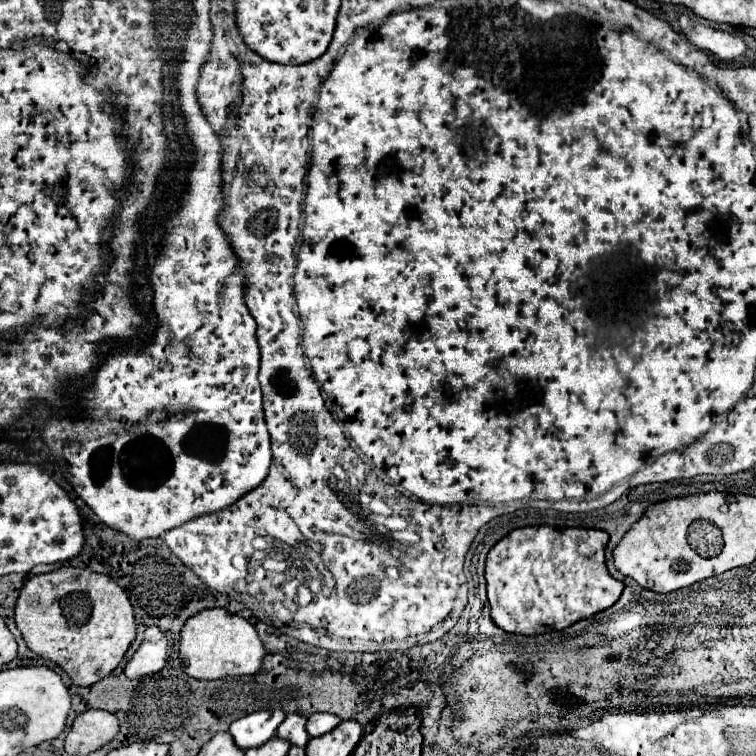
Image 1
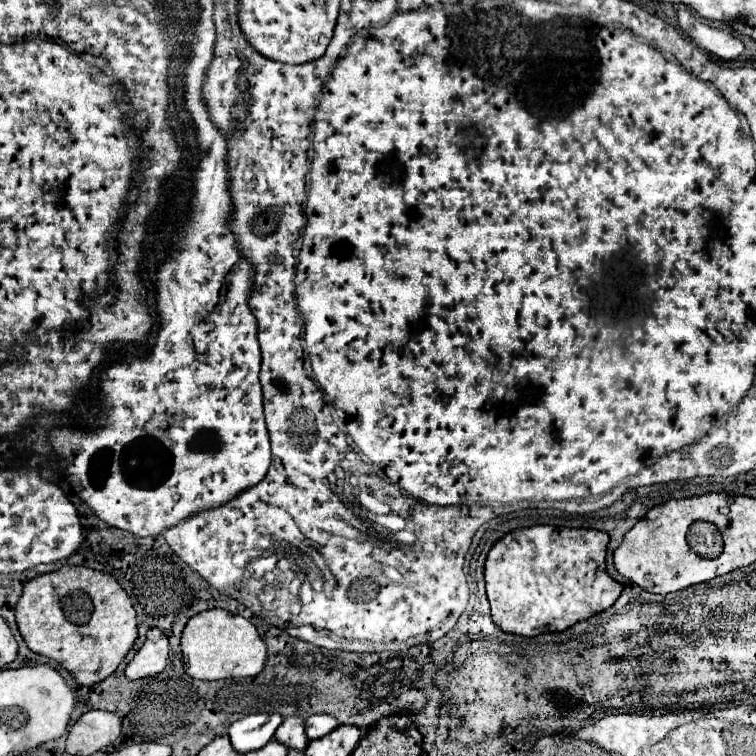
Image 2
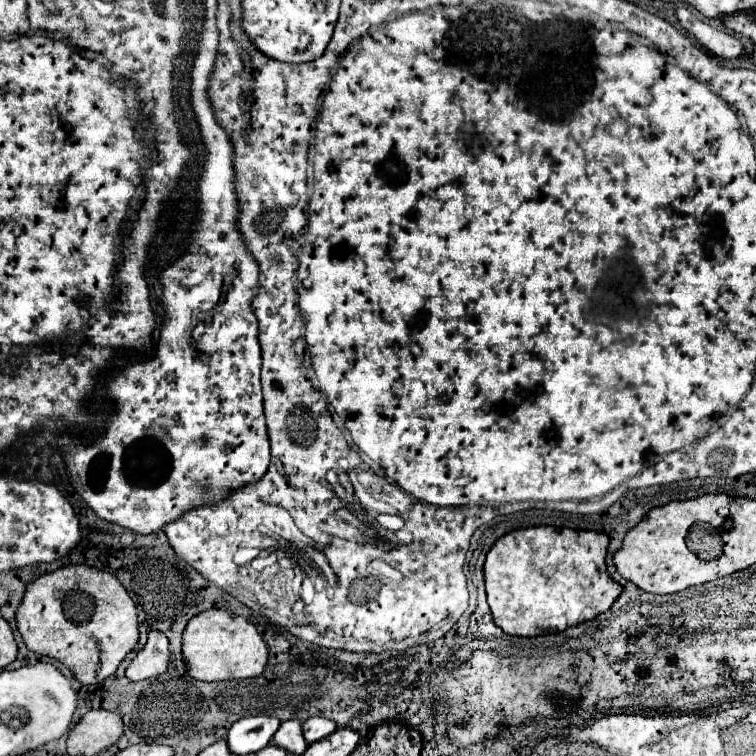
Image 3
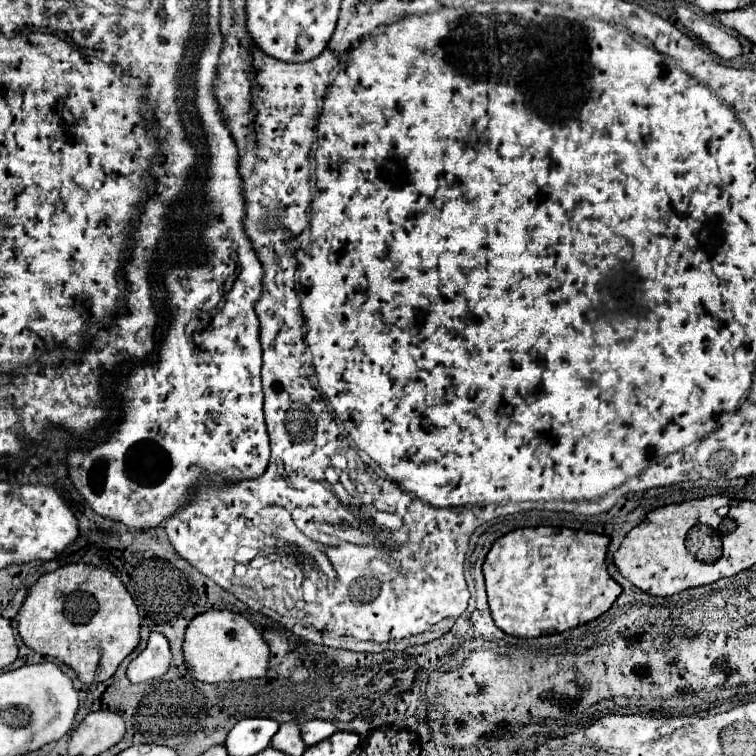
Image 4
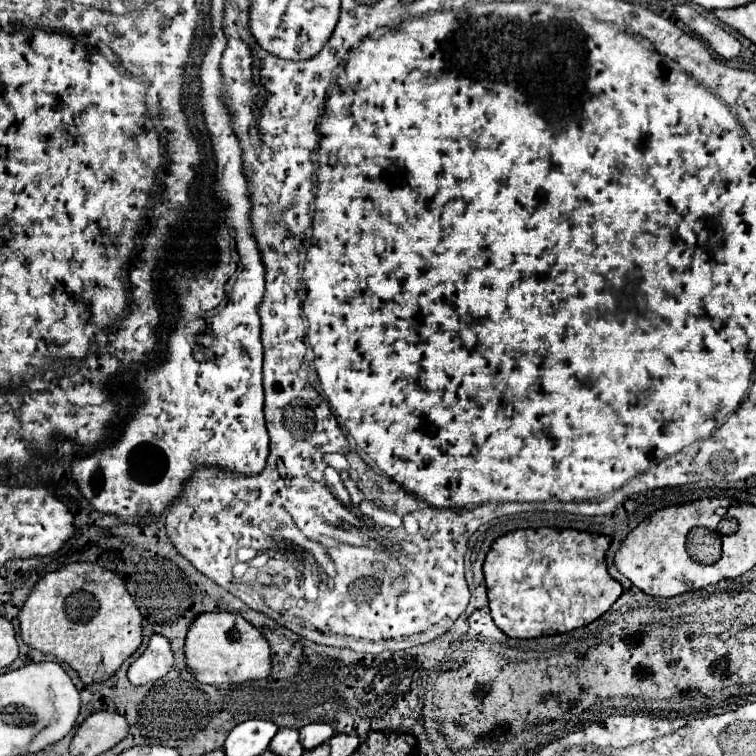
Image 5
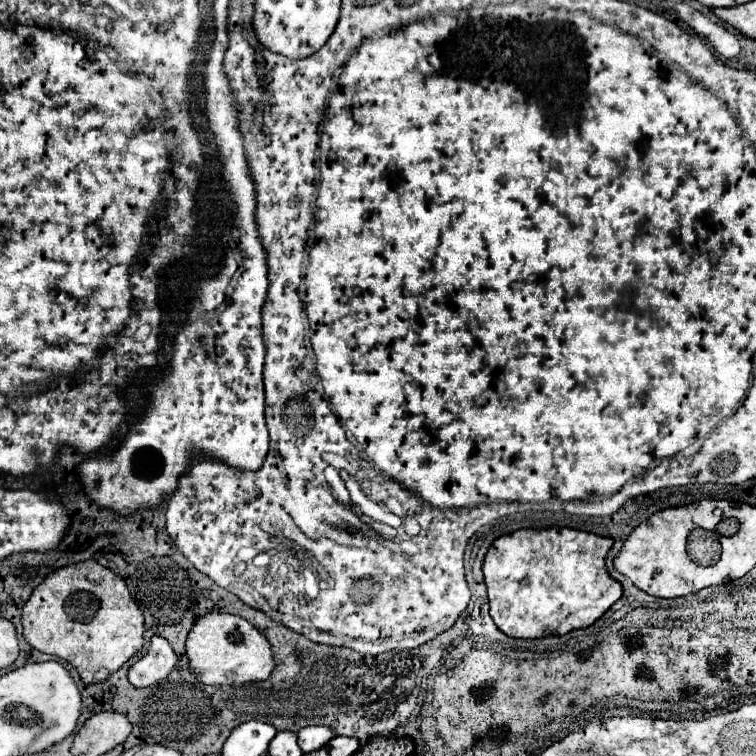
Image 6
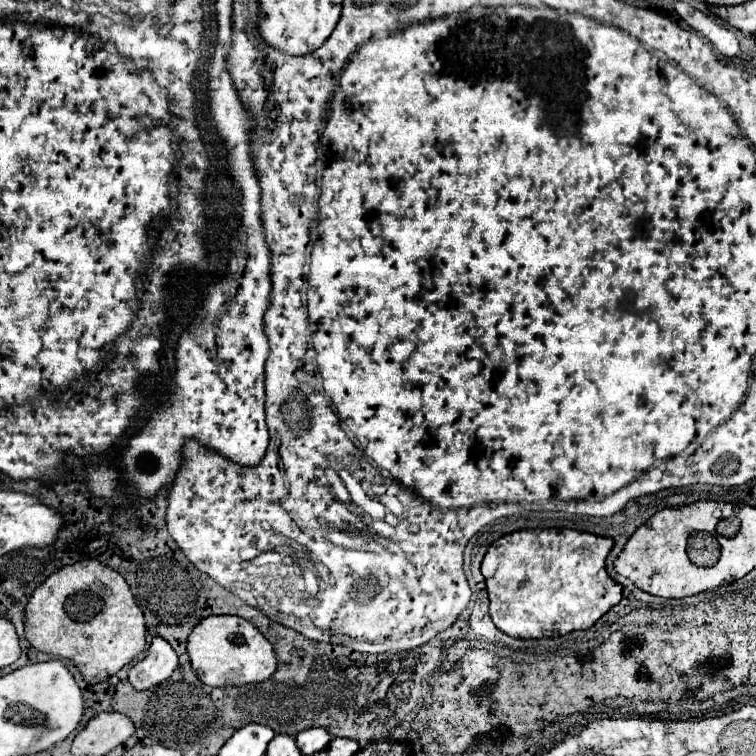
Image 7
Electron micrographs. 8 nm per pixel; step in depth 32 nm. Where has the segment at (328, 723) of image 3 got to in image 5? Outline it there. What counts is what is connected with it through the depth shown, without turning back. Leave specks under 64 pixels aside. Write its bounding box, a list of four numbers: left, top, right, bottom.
[300,724,334,750]

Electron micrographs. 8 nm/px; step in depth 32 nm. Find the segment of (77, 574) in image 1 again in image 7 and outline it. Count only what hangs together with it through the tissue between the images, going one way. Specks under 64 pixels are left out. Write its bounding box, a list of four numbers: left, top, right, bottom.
[24,560,146,684]

